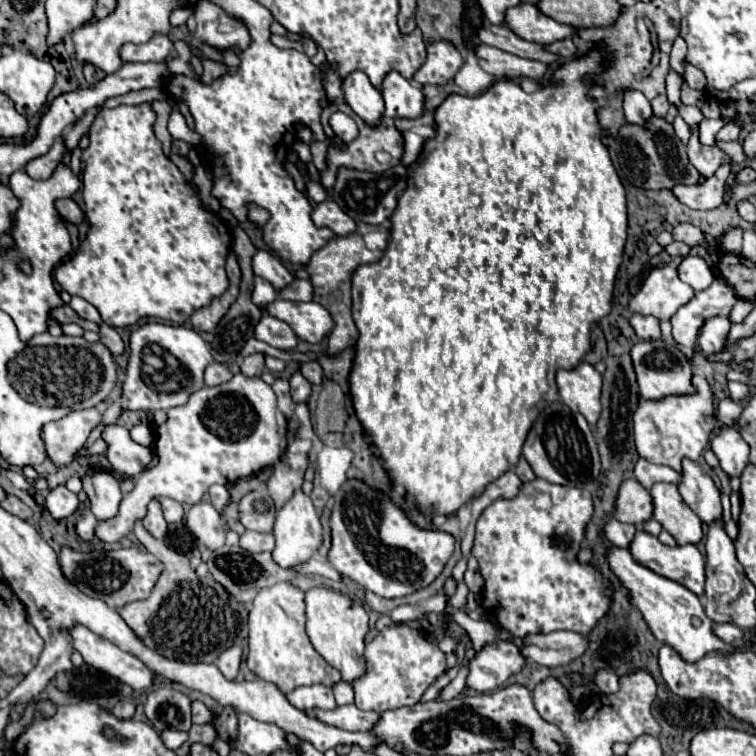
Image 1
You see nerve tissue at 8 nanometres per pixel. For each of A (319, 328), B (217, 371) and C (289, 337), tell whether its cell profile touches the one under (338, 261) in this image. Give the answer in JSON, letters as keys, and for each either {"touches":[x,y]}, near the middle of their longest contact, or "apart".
{"A":{"touches":[329,313]},"B":"apart","C":"apart"}

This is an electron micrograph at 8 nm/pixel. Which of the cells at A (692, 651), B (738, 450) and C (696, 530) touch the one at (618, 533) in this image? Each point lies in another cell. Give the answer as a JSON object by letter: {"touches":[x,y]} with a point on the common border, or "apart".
{"A":{"touches":[619,546]},"B":"apart","C":"apart"}

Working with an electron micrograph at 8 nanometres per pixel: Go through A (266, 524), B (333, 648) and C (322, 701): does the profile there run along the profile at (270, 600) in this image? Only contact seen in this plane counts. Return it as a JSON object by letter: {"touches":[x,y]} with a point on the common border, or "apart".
{"A":"apart","B":{"touches":[312,644]},"C":{"touches":[310,684]}}

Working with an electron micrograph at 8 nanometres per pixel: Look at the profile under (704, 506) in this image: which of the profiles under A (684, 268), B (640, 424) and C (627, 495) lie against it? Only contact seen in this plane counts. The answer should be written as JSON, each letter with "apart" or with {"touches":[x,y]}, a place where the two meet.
{"A":"apart","B":{"touches":[688,458]},"C":"apart"}

